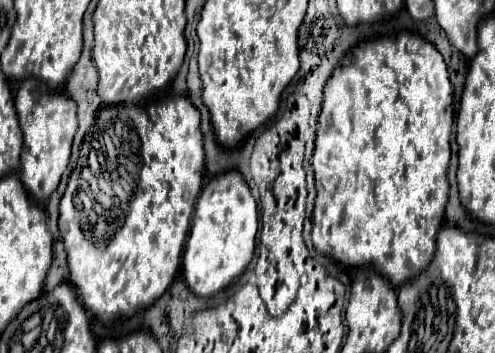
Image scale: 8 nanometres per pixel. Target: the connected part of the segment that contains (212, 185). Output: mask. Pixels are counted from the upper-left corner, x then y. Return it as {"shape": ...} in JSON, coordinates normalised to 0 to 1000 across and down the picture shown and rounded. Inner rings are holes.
{"shape":[[[457,484],[424,507],[396,569],[384,671],[368,722],[368,768],[380,813],[404,841],[424,841],[453,819],[469,790],[489,779],[513,728],[517,660],[517,569],[493,501],[481,484]]]}

